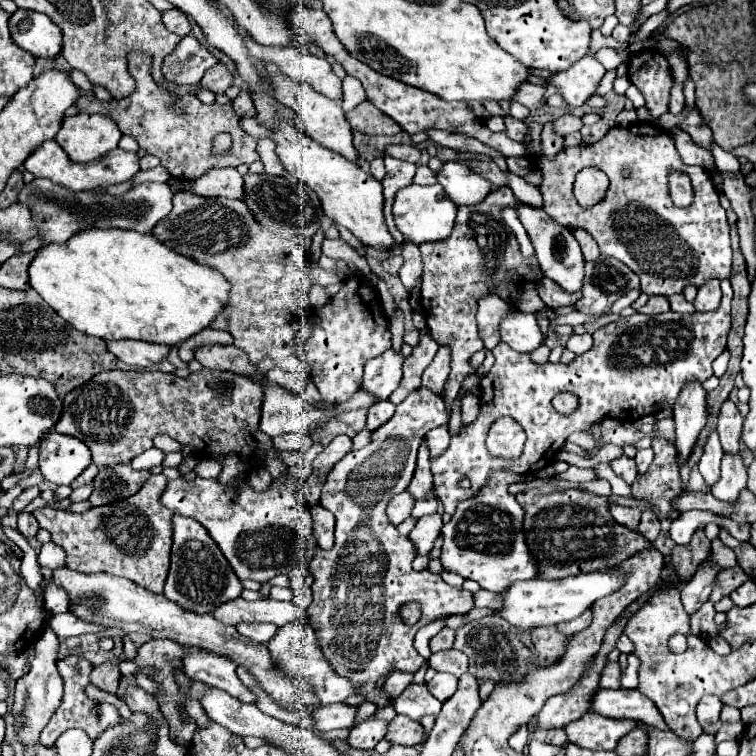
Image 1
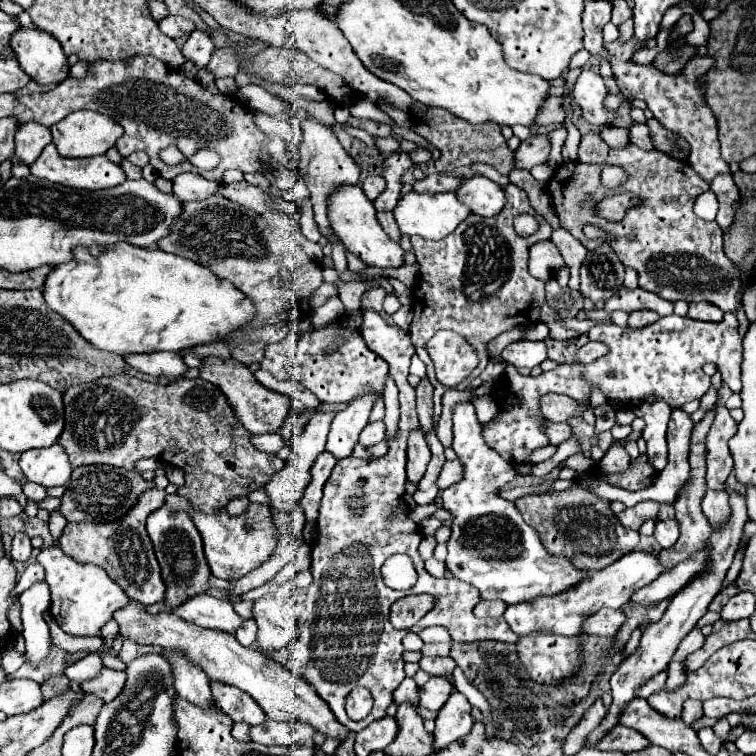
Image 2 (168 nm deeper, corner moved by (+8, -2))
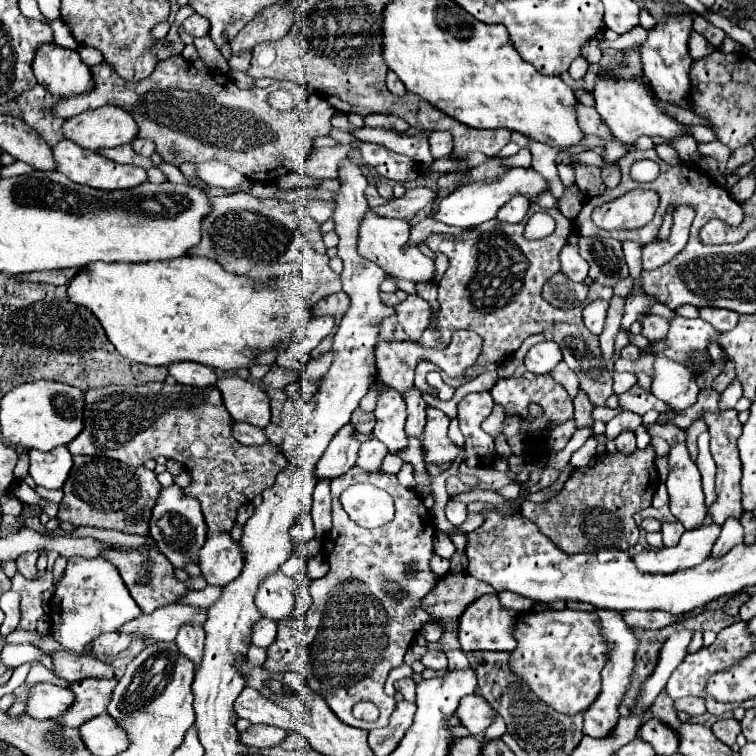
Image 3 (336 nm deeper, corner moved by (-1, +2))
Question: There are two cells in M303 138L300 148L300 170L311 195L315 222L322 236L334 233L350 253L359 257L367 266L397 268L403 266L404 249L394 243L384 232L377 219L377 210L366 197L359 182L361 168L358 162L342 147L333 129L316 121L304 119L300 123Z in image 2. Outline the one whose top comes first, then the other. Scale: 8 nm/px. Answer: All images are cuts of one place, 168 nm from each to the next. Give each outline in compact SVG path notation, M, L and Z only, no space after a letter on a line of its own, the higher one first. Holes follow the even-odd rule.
M312 117L310 119L304 119L300 123L300 126L302 128L303 138L301 140L299 168L303 173L303 181L310 191L315 222L318 224L317 226L322 236L327 237L332 233L329 217L327 217L329 194L335 188L339 188L344 184L360 184L361 168L358 162L349 155L349 152L342 147L331 127L320 123L320 121L316 121Z
M344 184L335 188L329 194L327 204L327 217L329 217L332 233L339 237L339 241L350 253L359 257L367 266L378 268L397 268L403 266L404 249L394 243L384 232L377 219L377 210L371 199L366 197L360 184Z

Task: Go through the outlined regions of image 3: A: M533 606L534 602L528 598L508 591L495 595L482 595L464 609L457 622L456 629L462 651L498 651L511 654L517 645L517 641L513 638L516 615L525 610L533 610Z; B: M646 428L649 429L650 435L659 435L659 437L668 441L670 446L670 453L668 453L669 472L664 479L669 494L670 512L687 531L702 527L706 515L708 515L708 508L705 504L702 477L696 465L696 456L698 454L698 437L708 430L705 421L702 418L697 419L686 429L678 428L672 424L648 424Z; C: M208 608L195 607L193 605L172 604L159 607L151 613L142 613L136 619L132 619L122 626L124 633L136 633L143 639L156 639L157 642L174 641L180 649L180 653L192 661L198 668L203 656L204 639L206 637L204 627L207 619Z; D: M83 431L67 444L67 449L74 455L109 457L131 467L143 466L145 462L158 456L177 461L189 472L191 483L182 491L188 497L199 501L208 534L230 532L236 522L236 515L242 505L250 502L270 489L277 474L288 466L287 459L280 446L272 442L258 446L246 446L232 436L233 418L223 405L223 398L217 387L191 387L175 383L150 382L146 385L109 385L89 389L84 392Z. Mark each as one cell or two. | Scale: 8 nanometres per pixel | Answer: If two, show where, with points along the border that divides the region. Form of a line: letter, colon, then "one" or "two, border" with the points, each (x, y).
A: two, border (498, 594), (498, 600), (504, 606), (510, 607), (517, 612)
B: two, border (685, 429), (687, 454), (695, 462)
C: two, border (201, 626), (197, 623), (185, 623), (177, 631), (174, 640)
D: one

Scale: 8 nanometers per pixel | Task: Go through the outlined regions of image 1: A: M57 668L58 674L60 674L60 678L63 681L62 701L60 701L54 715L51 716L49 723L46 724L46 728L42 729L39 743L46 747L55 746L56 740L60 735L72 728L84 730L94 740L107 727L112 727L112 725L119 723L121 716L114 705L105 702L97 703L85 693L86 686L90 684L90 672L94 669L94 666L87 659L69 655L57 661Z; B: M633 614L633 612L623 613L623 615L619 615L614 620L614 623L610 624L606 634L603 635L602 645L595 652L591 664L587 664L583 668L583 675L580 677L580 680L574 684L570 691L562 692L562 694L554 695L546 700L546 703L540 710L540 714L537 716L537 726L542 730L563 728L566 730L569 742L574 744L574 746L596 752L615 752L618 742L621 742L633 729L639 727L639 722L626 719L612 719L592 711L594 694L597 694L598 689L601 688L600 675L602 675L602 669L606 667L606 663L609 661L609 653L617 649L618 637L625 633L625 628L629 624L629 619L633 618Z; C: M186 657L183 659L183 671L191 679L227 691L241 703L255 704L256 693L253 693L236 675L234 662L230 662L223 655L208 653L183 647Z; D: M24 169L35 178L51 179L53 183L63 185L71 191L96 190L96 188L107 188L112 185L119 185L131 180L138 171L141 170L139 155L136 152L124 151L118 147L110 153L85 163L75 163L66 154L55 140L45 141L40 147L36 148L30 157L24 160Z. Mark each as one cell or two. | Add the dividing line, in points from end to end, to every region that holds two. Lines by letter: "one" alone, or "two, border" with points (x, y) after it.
A: one
B: two, border (591, 711), (576, 719), (562, 727)
C: one
D: one

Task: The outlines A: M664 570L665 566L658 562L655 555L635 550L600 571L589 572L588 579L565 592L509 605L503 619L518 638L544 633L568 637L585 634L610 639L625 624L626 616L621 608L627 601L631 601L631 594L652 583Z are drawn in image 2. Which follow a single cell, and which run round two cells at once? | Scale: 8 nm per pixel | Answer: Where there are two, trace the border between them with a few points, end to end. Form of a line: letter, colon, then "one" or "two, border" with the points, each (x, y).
A: two, border (620, 609), (602, 607), (593, 612), (581, 623), (583, 633)

